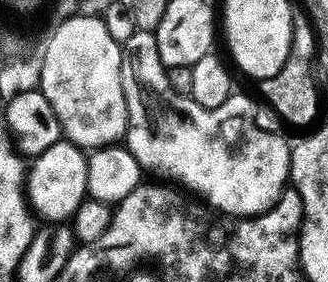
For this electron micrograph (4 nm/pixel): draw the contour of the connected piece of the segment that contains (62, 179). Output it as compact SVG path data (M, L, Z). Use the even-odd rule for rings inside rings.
M68 139L56 141L51 147L47 147L47 151L32 158L27 169L24 187L30 210L38 218L41 216L40 220L45 223L68 222L73 212L81 206L81 202L86 200L88 166L82 146L74 145Z

